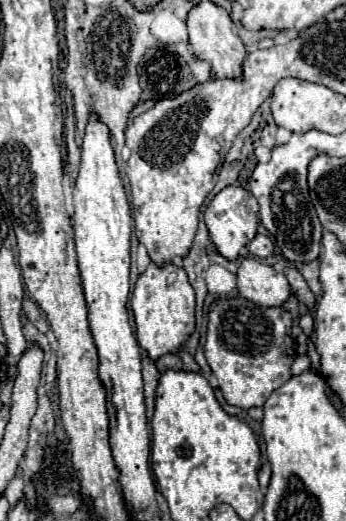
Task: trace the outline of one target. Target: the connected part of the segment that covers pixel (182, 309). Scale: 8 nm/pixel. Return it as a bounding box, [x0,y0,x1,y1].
[131,263,195,361]

